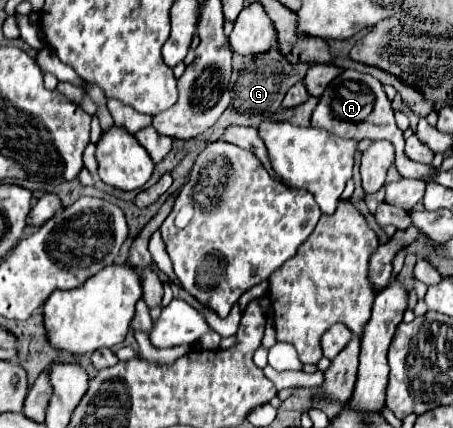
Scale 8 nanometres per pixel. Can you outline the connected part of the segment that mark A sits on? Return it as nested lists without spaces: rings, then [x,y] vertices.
[[[357,70],[341,72],[321,94],[321,98],[311,114],[311,126],[323,128],[335,136],[351,138],[357,142],[361,142],[361,140],[373,140],[373,142],[375,140],[389,140],[395,146],[393,166],[397,168],[397,172],[403,178],[427,178],[435,172],[431,166],[417,164],[405,156],[405,152],[403,152],[405,138],[403,138],[403,132],[395,124],[391,102],[387,100],[381,82],[369,74],[361,74]]]

